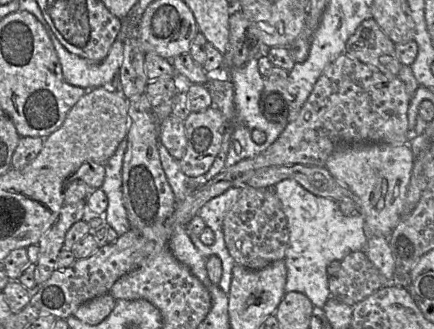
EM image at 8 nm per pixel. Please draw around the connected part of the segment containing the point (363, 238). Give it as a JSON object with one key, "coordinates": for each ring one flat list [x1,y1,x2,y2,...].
{"coordinates":[[284,179,273,186,282,209,287,217,289,242,285,253,287,279,285,293,300,292,307,296,315,307,323,308,329,297,329,275,327,266,332,261,342,261,347,255,356,251,364,251,370,234,362,214,346,216,342,214,338,202,312,194,294,179]]}

